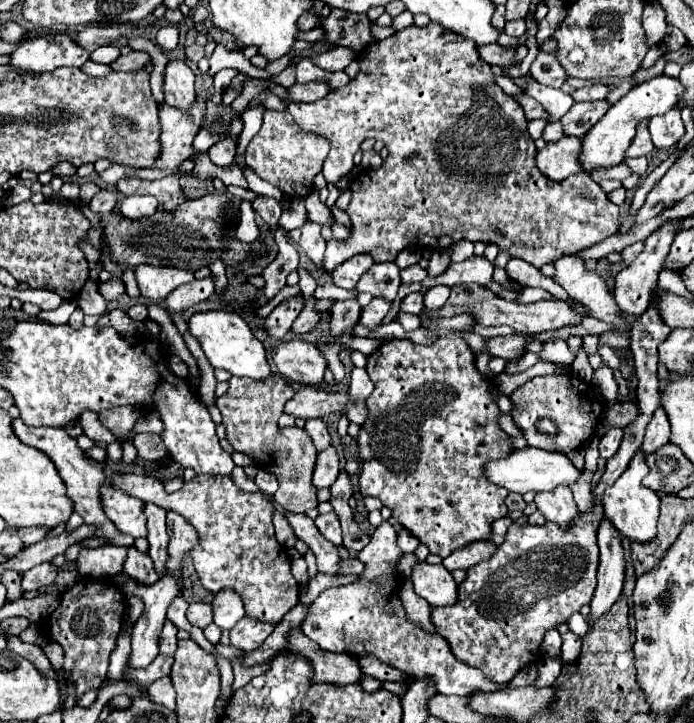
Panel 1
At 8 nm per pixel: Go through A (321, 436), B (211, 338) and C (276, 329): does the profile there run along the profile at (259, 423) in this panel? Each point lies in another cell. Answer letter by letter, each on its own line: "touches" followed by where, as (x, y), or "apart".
A: touches (311, 439)
B: touches (252, 378)
C: apart

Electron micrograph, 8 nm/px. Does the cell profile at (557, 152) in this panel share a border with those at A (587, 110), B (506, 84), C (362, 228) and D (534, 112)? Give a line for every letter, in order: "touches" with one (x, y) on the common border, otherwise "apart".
A: touches (573, 136)
B: apart
C: touches (548, 176)
D: apart

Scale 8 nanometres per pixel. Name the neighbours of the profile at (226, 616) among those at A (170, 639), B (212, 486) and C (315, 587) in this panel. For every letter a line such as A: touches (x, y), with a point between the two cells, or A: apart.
A: apart
B: touches (237, 595)
C: apart

